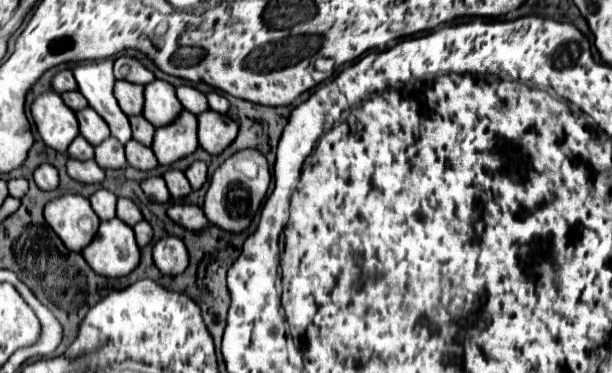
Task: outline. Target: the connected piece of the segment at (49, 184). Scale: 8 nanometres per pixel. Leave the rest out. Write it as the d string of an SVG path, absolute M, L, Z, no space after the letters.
M48 163L40 165L40 167L34 171L34 181L36 181L36 185L38 185L42 191L54 191L54 189L58 189L58 185L60 185L58 171L56 171L52 165L48 165Z

